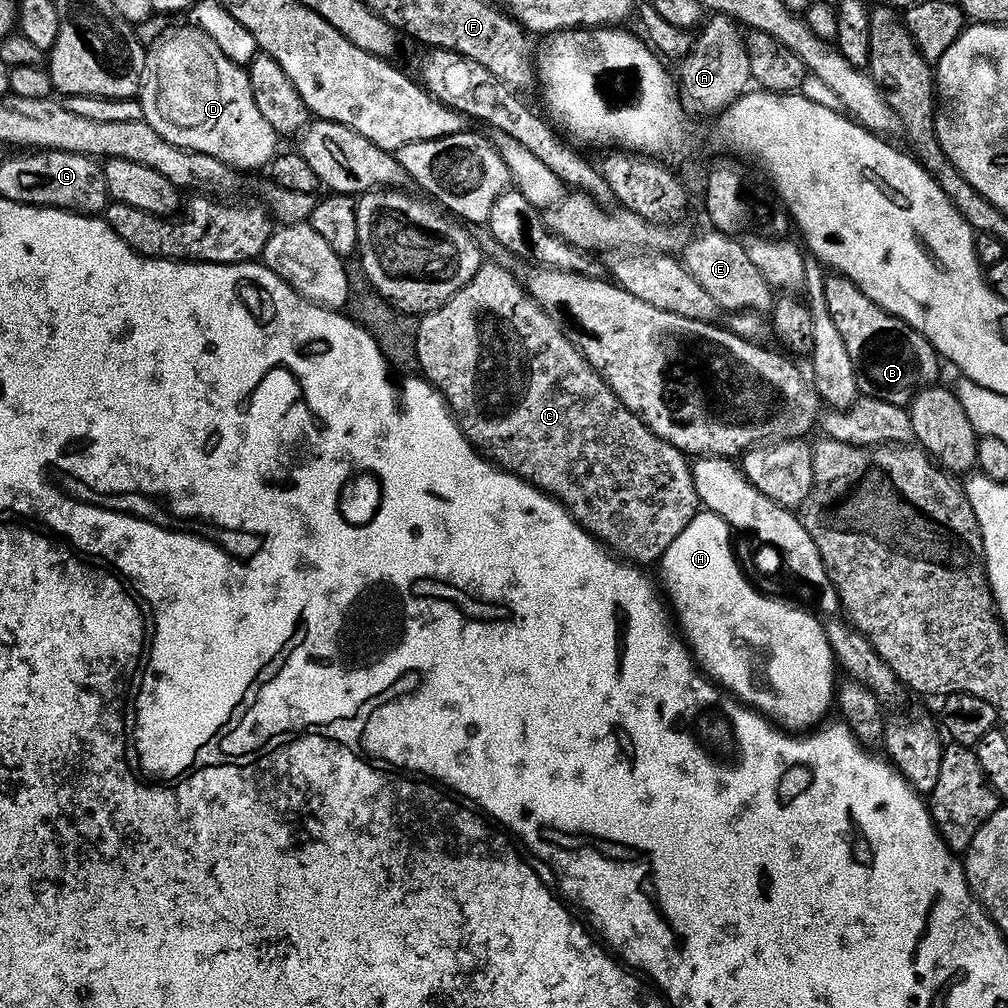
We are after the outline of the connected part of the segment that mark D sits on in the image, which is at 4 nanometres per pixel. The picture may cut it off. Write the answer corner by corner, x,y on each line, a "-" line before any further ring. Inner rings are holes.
187,22
173,23
159,40
153,40
144,50
144,69
140,72
138,99
142,106
143,120
150,122
166,142
192,152
210,154
237,170
262,169
278,152
278,137
274,126
262,118
250,90
250,78
241,65
230,62
218,50
218,42
202,34

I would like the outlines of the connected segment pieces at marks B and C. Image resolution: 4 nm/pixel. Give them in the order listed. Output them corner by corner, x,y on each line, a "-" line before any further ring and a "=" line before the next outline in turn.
839,274
826,275
825,292
831,321
842,334
843,345
853,363
859,395
904,406
920,389
939,381
936,379
940,376
941,357
921,332
875,304
850,278
=
481,263
474,278
470,278
470,282
466,282
466,286
457,290
441,308
435,308
434,311
423,313
419,317
416,329
418,330
416,364
418,368
421,368
419,371
422,373
423,379
444,395
444,401
448,403
452,417
456,419
456,425
462,430
464,437
475,446
481,456
491,460
497,468
503,468
505,472
513,472
515,476
520,476
535,488
540,488
555,500
559,500
572,513
572,517
591,536
596,537
605,548
637,565
655,565
659,561
660,555
670,546
670,542
674,542
674,538
678,538
678,534
682,534
682,530
686,530
686,526
690,526
701,503
694,490
689,457
678,451
670,442
658,438
658,434
650,431
617,398
614,390
610,390
606,381
592,369
588,359
576,349
569,333
557,324
553,316
546,314
546,310
542,310
540,303
532,299
528,289
510,269
503,268
500,264

